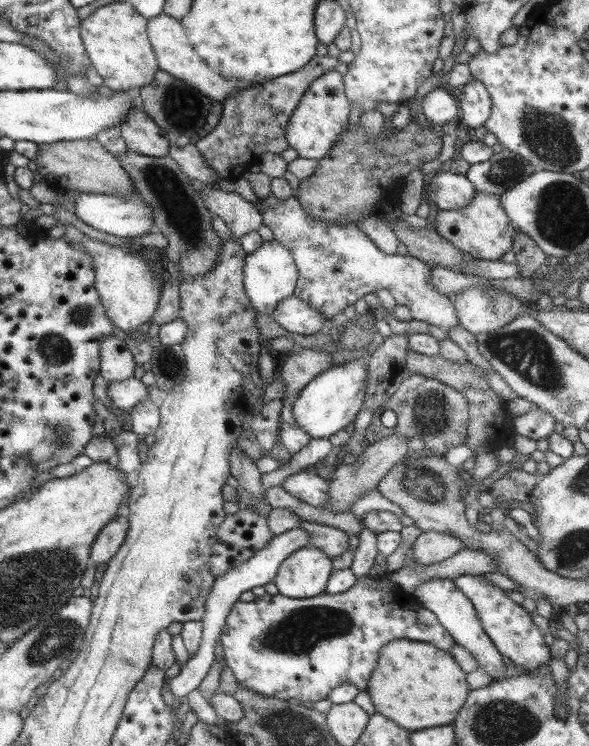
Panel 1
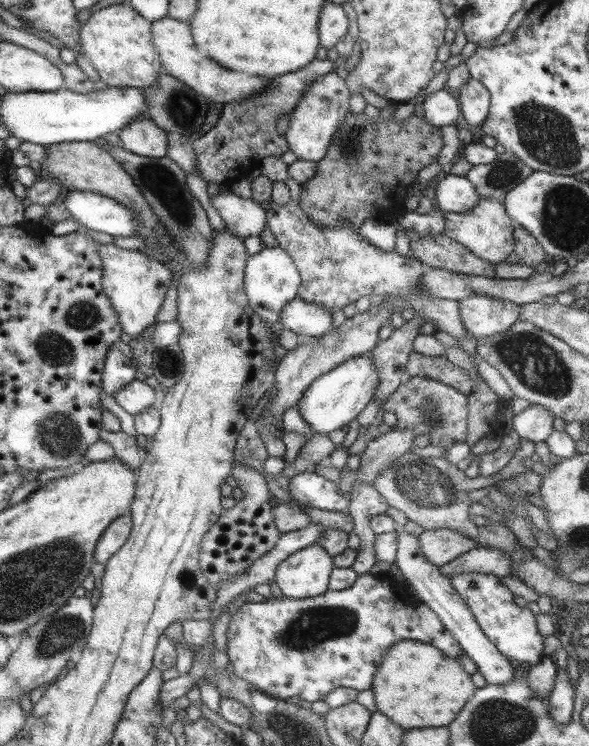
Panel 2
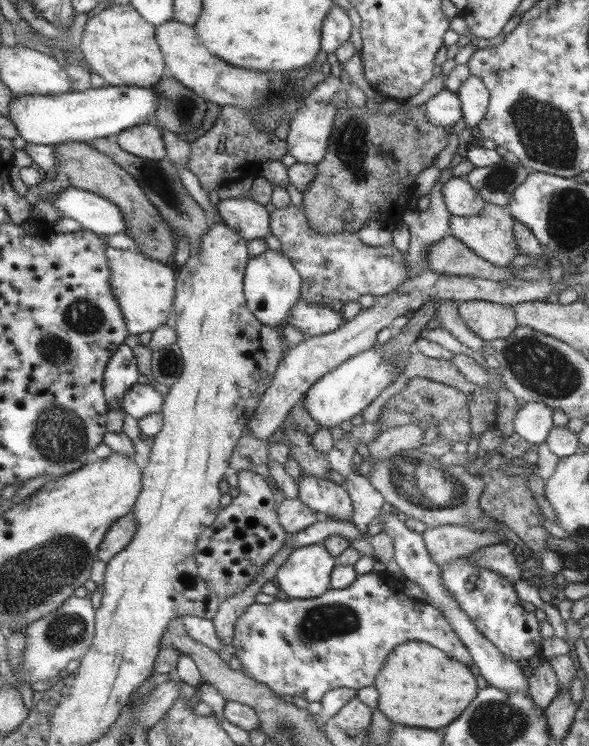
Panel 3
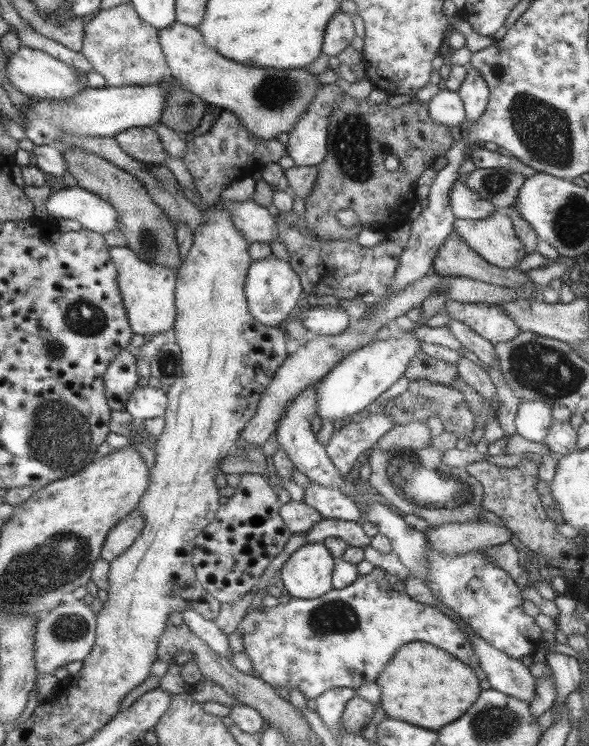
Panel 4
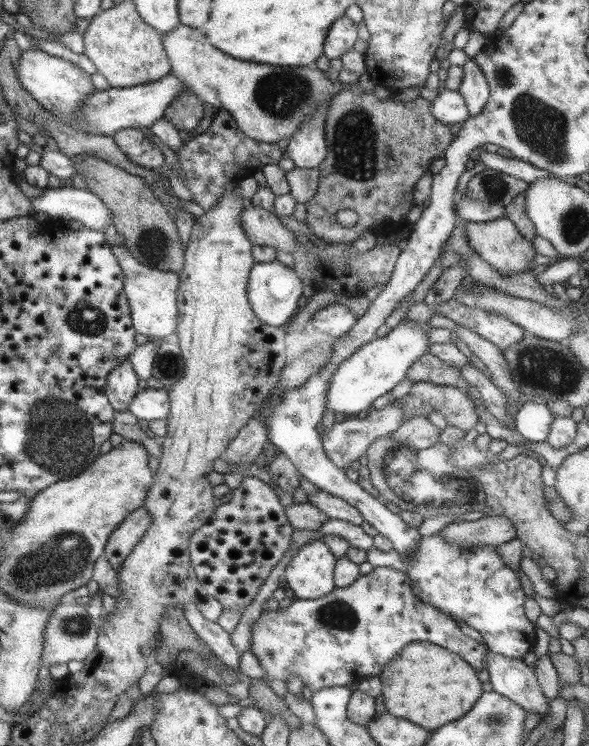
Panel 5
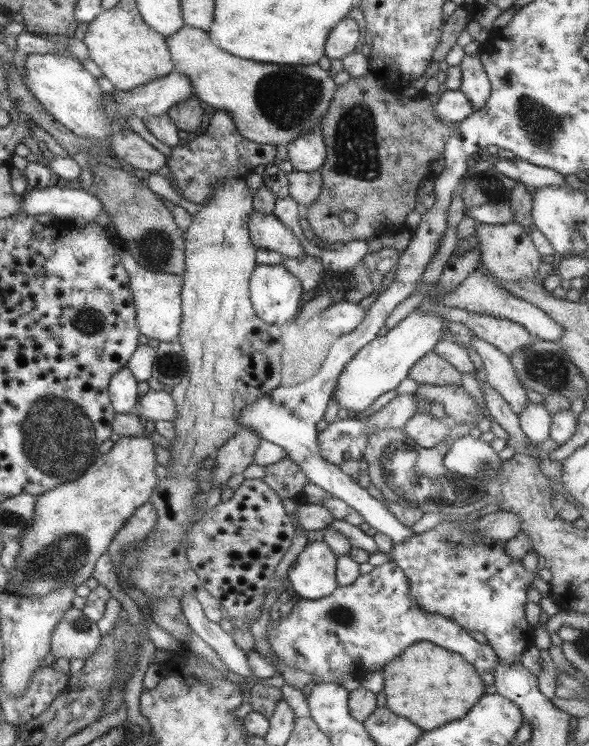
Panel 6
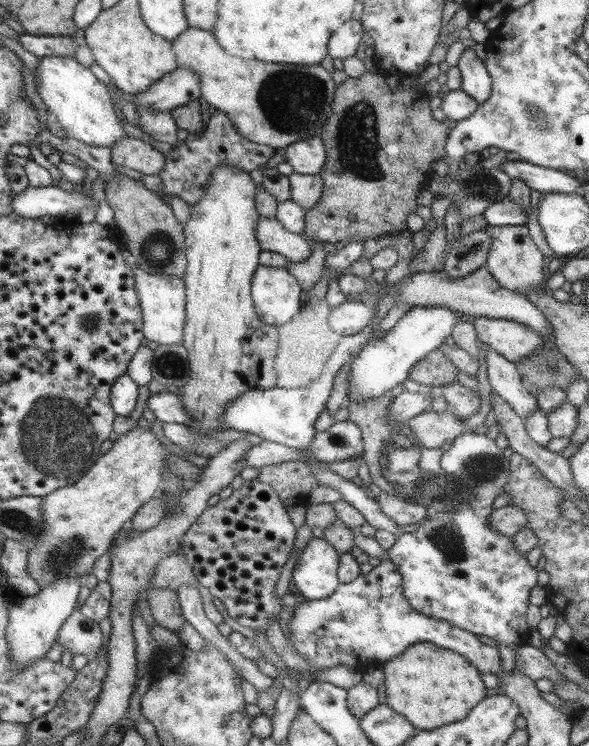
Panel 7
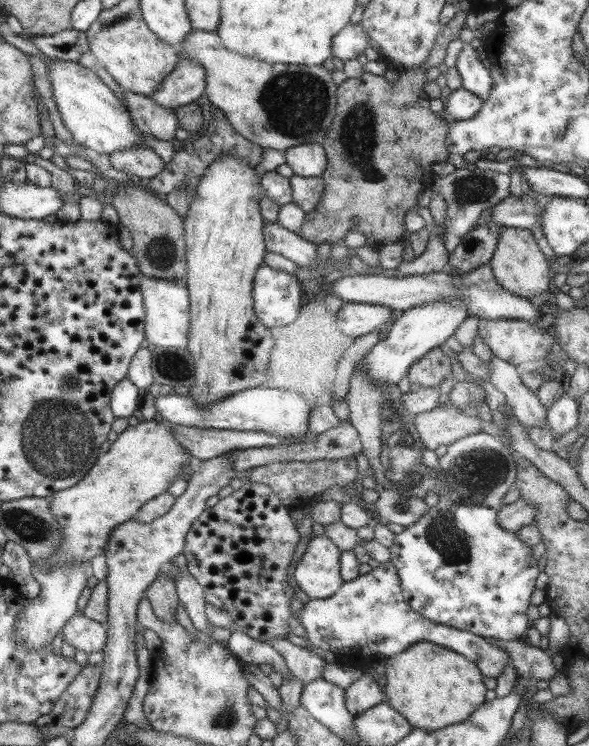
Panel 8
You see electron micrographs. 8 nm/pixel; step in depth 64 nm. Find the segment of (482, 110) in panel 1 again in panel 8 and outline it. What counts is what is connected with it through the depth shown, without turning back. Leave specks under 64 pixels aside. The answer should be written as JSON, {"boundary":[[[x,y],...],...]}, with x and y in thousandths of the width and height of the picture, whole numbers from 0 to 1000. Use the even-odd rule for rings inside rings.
{"boundary":[[[789,58],[776,74],[771,88],[781,99],[784,118],[823,135],[832,126],[835,109],[832,97],[820,90],[806,64]]]}

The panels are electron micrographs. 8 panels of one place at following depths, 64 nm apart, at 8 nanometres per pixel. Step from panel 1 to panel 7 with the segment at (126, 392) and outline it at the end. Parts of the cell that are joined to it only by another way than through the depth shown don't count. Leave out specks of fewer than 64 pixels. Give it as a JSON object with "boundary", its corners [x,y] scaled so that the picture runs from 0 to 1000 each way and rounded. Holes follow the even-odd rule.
{"boundary":[[[280,523],[273,527],[255,528],[248,535],[246,547],[263,558],[267,564],[280,568],[314,570],[314,566],[321,566],[304,532]]]}

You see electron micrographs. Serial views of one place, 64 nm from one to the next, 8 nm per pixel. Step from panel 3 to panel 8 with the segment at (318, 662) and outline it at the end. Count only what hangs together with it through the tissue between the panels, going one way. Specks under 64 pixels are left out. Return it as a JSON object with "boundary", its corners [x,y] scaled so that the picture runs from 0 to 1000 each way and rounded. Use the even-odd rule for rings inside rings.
{"boundary":[[[660,753],[593,780],[581,780],[559,802],[525,803],[501,826],[497,839],[518,855],[525,874],[555,890],[584,886],[586,877],[604,874],[613,882],[664,881],[715,859],[783,877],[803,886],[820,906],[834,909],[842,909],[866,885],[854,870],[827,862],[820,854],[730,832],[698,818],[681,796],[674,767]]]}

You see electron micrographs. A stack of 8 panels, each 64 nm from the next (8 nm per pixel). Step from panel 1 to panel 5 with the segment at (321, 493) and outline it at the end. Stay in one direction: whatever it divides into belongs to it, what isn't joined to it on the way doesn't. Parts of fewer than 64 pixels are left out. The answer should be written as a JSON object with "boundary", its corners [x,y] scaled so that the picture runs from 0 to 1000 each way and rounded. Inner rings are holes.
{"boundary":[[[538,655],[535,662],[523,665],[523,676],[542,682],[557,696],[582,697],[593,702],[611,705],[618,698],[613,689],[599,678],[593,678],[589,673]]]}

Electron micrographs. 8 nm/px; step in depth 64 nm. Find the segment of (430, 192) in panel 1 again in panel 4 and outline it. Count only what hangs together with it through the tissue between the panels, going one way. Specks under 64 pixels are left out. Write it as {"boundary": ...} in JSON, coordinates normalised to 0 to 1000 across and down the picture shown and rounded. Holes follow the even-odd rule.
{"boundary":[[[778,241],[764,249],[761,272],[772,294],[823,292],[823,288],[834,287],[842,279]]]}

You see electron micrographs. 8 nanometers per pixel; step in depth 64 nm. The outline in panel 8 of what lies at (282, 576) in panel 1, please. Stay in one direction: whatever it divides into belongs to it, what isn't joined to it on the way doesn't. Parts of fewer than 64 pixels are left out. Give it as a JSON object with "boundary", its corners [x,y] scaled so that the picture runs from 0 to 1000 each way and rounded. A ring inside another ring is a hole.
{"boundary":[[[552,718],[523,724],[497,775],[508,791],[525,803],[559,802],[579,786],[576,771],[577,737]]]}

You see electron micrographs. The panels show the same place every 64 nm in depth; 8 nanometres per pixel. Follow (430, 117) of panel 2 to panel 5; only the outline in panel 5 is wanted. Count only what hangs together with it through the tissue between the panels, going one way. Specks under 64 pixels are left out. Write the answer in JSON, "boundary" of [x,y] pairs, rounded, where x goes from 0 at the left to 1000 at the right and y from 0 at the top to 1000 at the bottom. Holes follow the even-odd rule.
{"boundary":[[[745,119],[742,129],[730,137],[730,149],[739,161],[767,172],[796,158],[789,135],[779,125],[766,121]]]}

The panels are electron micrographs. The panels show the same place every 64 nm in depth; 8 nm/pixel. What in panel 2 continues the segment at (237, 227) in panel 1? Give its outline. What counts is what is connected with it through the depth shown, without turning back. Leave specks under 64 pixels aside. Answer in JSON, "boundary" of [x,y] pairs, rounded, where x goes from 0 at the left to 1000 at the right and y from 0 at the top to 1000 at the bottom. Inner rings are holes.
{"boundary":[[[394,257],[365,259],[357,265],[357,275],[379,294],[382,307],[401,319],[441,316],[452,304],[450,280],[438,271],[413,267]]]}

